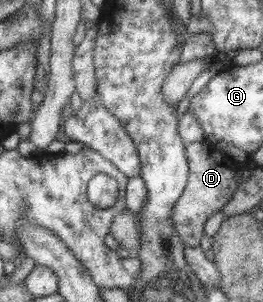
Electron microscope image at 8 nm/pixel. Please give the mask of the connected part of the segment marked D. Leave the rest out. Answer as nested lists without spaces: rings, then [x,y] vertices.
[[[197,141],[184,145],[188,162],[188,178],[181,196],[175,201],[168,214],[174,231],[185,247],[199,246],[199,238],[204,235],[203,223],[208,216],[219,211],[237,188],[233,178],[233,162],[209,142]]]

